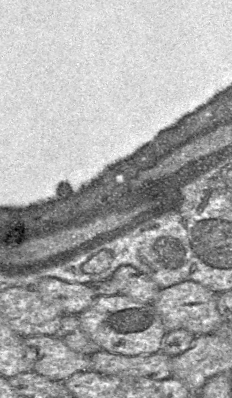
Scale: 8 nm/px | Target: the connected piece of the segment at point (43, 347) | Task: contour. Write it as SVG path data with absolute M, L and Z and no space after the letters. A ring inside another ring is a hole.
M57 336L24 337L24 342L37 352L33 372L51 380L64 382L77 372L91 370L91 355L71 350Z

